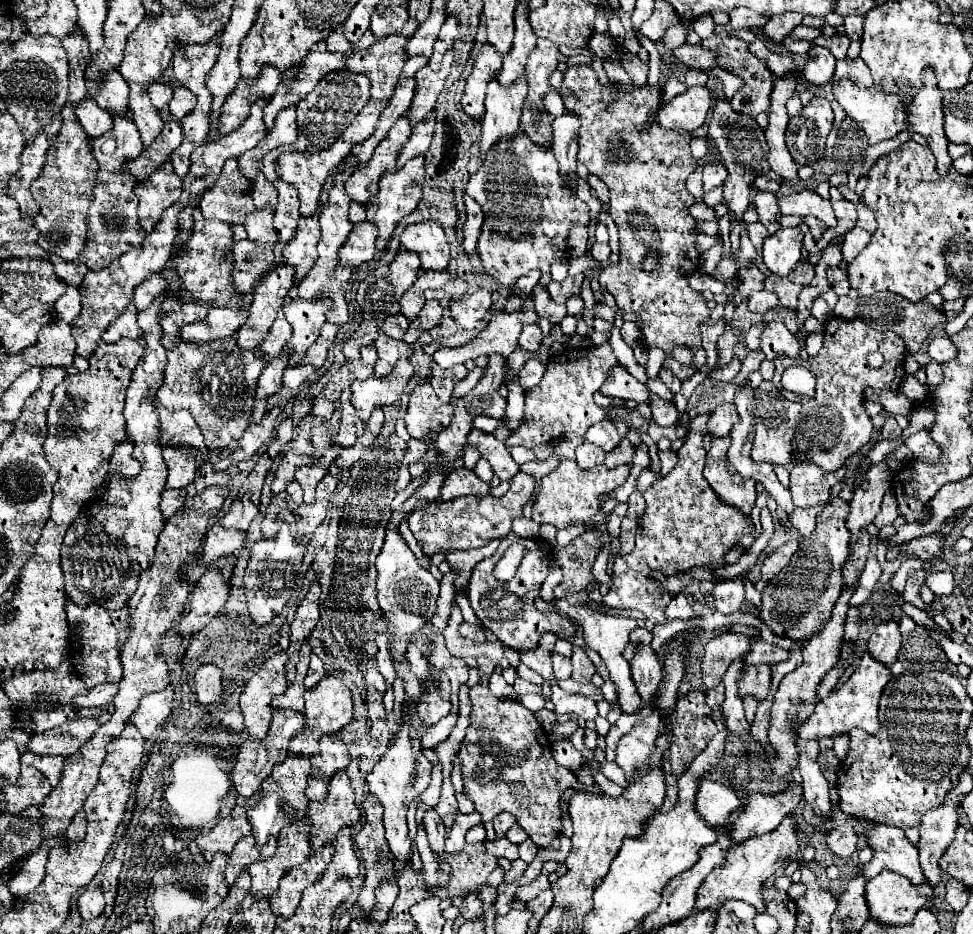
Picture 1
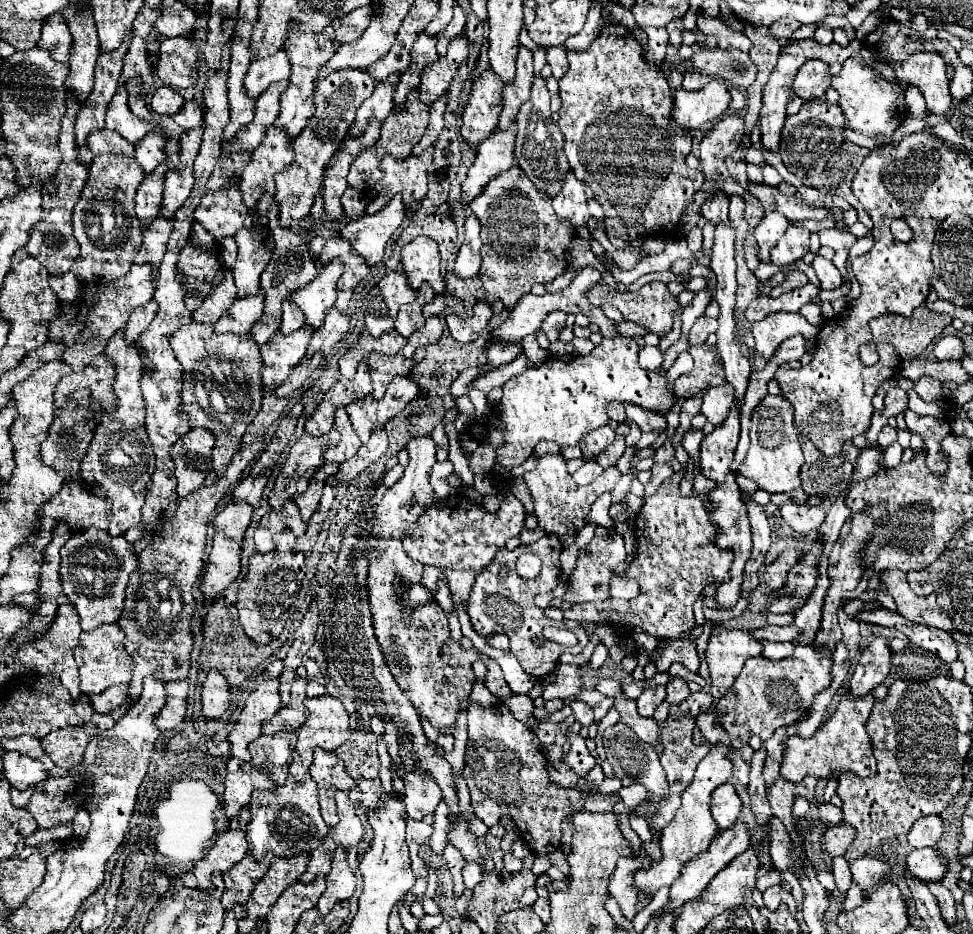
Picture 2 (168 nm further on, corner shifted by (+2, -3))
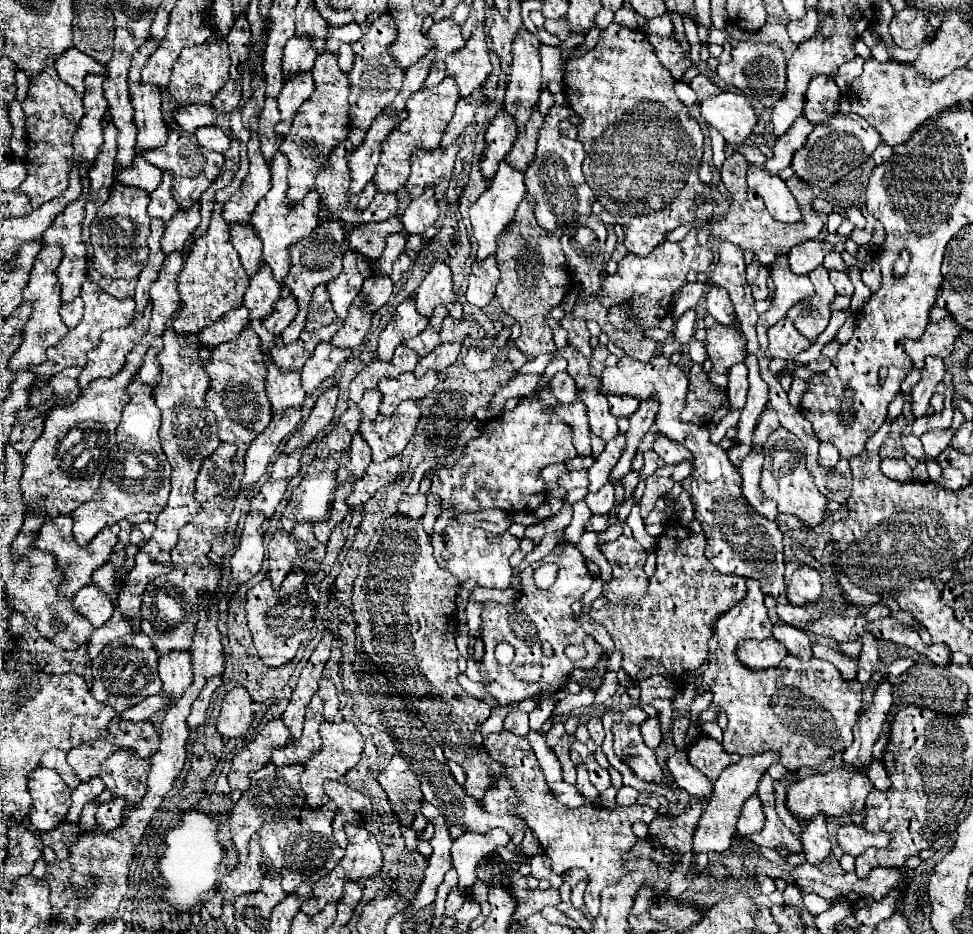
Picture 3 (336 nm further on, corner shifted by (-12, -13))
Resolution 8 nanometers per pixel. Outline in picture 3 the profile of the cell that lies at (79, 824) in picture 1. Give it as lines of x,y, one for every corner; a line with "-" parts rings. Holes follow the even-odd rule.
113,798
111,802
101,804
97,808
97,830
109,832
109,830
115,830
117,826
121,826
125,806
127,806
127,802
123,798

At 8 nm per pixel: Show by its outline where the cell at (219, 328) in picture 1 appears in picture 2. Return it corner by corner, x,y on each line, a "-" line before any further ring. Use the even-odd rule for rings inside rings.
263,294
237,298
228,312
223,315
217,324
221,326
221,334
249,334
253,322
257,322
263,314

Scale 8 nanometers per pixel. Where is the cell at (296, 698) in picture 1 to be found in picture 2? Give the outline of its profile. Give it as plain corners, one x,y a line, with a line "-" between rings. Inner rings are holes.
281,708
269,722
263,724
263,734
270,735
282,729
296,730
305,723
308,715
306,708
302,710

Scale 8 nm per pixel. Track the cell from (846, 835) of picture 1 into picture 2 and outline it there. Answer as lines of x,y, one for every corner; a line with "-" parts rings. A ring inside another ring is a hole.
837,824
825,832
825,848
831,856
845,856
847,846
853,840
853,828
847,824

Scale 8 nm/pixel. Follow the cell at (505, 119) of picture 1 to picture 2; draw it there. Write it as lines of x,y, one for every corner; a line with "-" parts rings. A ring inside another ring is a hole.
513,120
507,130
497,128
485,142
481,142
481,146
477,146
475,162
463,182
463,204
469,204
493,176
515,164
515,134
517,120

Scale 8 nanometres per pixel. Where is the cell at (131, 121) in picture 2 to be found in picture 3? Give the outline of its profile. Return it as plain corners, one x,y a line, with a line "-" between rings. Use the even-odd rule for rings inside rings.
171,130
169,132
169,140
163,148
159,150
149,150
141,154
147,162
151,162
153,166
157,166
161,172
171,172
173,174
173,186
171,186
171,196
173,200
179,204
179,208
187,210
191,208
195,202
199,202
201,194
215,182
215,178
219,176
219,172
223,172
223,154
217,152
209,152
203,146
199,146
195,140

